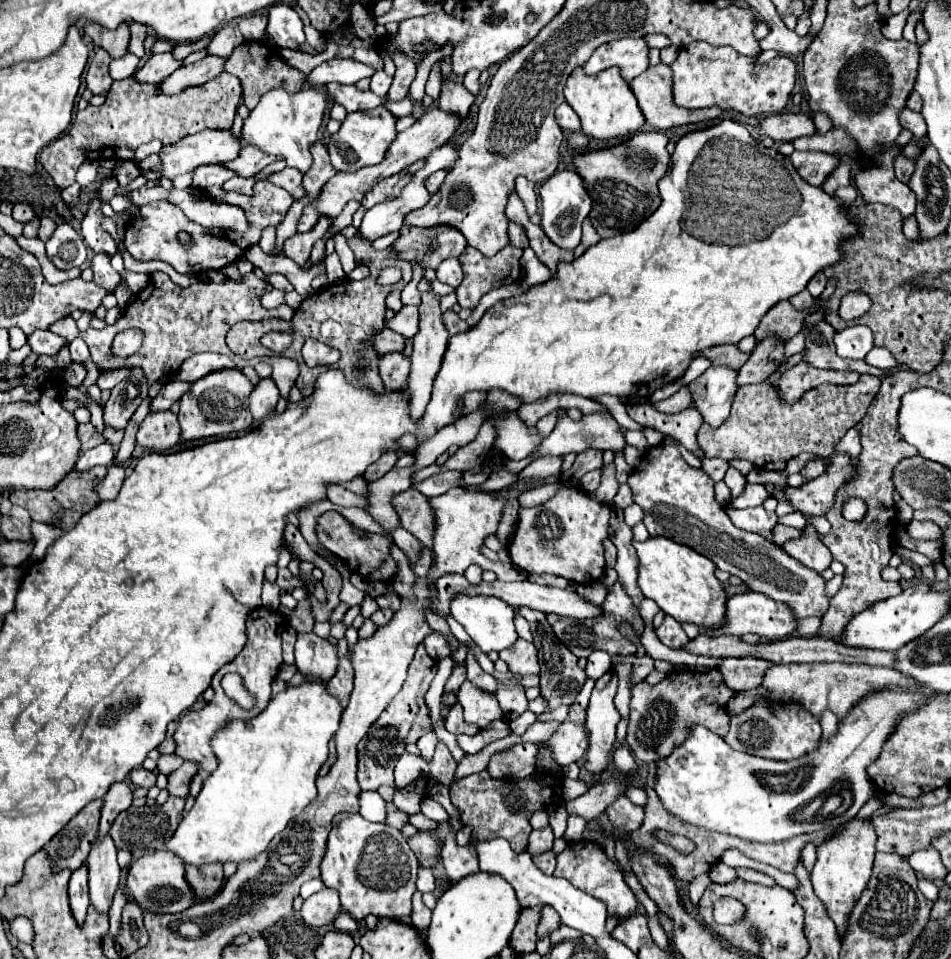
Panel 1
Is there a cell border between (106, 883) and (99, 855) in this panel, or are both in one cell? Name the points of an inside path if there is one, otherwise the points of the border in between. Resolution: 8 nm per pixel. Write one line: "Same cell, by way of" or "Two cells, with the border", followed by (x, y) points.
Same cell, by way of (104, 868)

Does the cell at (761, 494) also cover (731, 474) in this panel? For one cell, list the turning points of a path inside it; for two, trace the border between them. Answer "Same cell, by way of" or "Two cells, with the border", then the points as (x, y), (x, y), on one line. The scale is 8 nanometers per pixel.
Two cells, with the border (731, 500), (736, 499), (736, 497), (739, 497), (744, 492), (747, 483)

